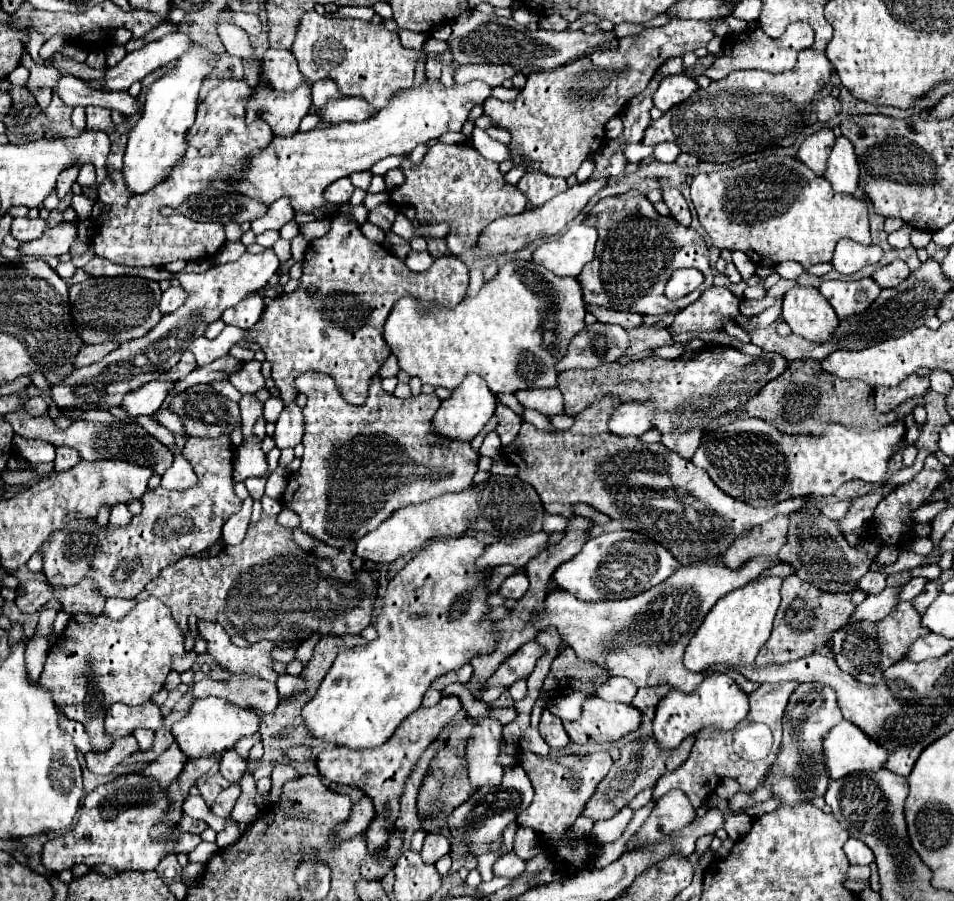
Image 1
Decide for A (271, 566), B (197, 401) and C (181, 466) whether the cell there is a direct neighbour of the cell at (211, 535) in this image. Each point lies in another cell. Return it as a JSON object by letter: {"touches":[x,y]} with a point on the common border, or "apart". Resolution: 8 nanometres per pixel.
{"A":{"touches":[166,566]},"B":{"touches":[209,437]},"C":{"touches":[193,470]}}

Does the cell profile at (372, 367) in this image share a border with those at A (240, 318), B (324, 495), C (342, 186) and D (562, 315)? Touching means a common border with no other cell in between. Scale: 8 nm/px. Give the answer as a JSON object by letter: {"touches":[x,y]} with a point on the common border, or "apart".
{"A":{"touches":[258,320]},"B":{"touches":[335,386]},"C":{"touches":[340,204]},"D":{"touches":[420,307]}}

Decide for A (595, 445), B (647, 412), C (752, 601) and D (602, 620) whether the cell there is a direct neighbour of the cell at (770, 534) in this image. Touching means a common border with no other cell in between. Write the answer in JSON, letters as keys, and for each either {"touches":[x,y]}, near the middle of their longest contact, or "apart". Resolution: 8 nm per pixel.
{"A":{"touches":[750,532]},"B":"apart","C":"apart","D":{"touches":[747,561]}}

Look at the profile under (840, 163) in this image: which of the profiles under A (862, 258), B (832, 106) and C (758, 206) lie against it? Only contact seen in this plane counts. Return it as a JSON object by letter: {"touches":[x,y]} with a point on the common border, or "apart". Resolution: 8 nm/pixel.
{"A":"apart","B":"apart","C":{"touches":[838,192]}}

